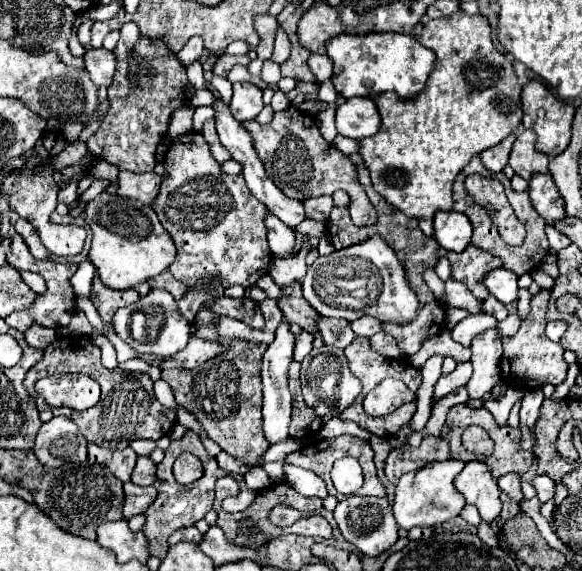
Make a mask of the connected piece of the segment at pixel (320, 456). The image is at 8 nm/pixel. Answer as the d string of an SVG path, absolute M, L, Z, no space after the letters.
M339 436L339 438L327 438L327 440L321 440L313 446L305 446L293 454L289 454L285 460L287 464L297 464L297 466L303 466L307 470L313 470L317 476L321 476L325 482L327 482L327 490L329 495L337 497L339 501L345 498L344 495L336 492L336 489L331 482L331 468L333 468L333 462L337 458L343 458L343 456L353 456L361 462L361 468L363 468L363 476L365 476L365 484L361 488L361 496L387 496L387 490L385 486L379 482L377 478L377 468L375 468L375 462L373 462L373 450L371 450L371 444L369 440L363 440L363 438L357 438L357 436Z

